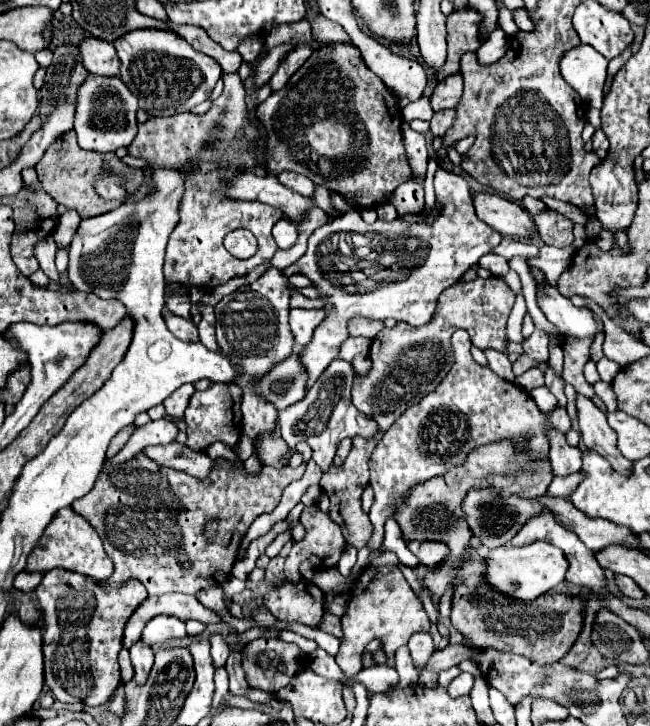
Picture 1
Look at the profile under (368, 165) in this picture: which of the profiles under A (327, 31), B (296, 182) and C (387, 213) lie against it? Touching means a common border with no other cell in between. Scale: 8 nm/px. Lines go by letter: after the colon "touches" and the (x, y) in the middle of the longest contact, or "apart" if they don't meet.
A: touches (341, 42)
B: touches (299, 173)
C: touches (382, 203)

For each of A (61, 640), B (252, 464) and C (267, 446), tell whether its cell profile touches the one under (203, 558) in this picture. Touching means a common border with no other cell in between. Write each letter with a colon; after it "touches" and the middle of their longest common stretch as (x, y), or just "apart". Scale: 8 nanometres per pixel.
A: touches (125, 582)
B: touches (249, 474)
C: touches (274, 466)

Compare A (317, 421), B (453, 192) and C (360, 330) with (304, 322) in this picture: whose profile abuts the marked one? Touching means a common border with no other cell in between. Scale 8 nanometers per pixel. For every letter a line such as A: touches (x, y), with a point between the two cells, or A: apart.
A: apart
B: touches (314, 331)
C: apart

